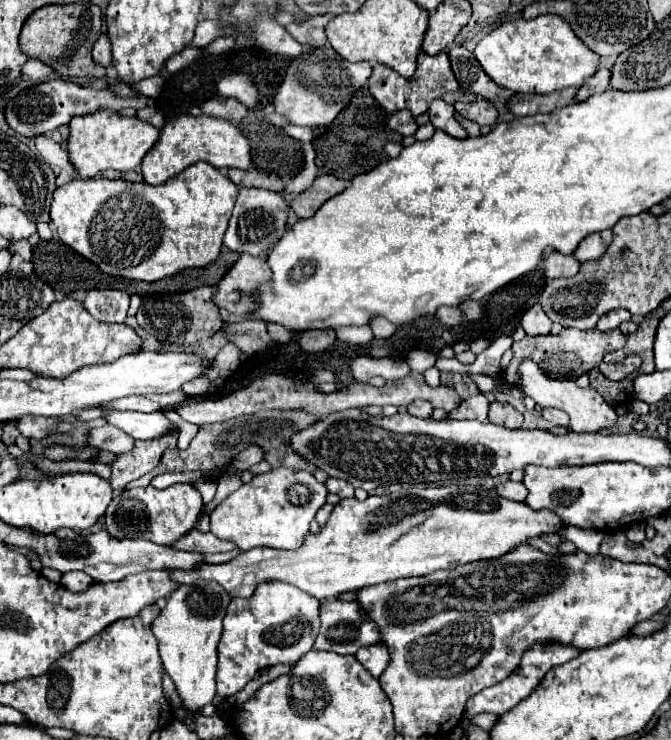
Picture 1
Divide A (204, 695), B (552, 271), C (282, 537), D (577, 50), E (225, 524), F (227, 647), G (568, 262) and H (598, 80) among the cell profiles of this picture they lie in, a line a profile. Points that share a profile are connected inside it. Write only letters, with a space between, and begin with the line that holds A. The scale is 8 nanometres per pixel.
A
B G
C E
D
F
H

